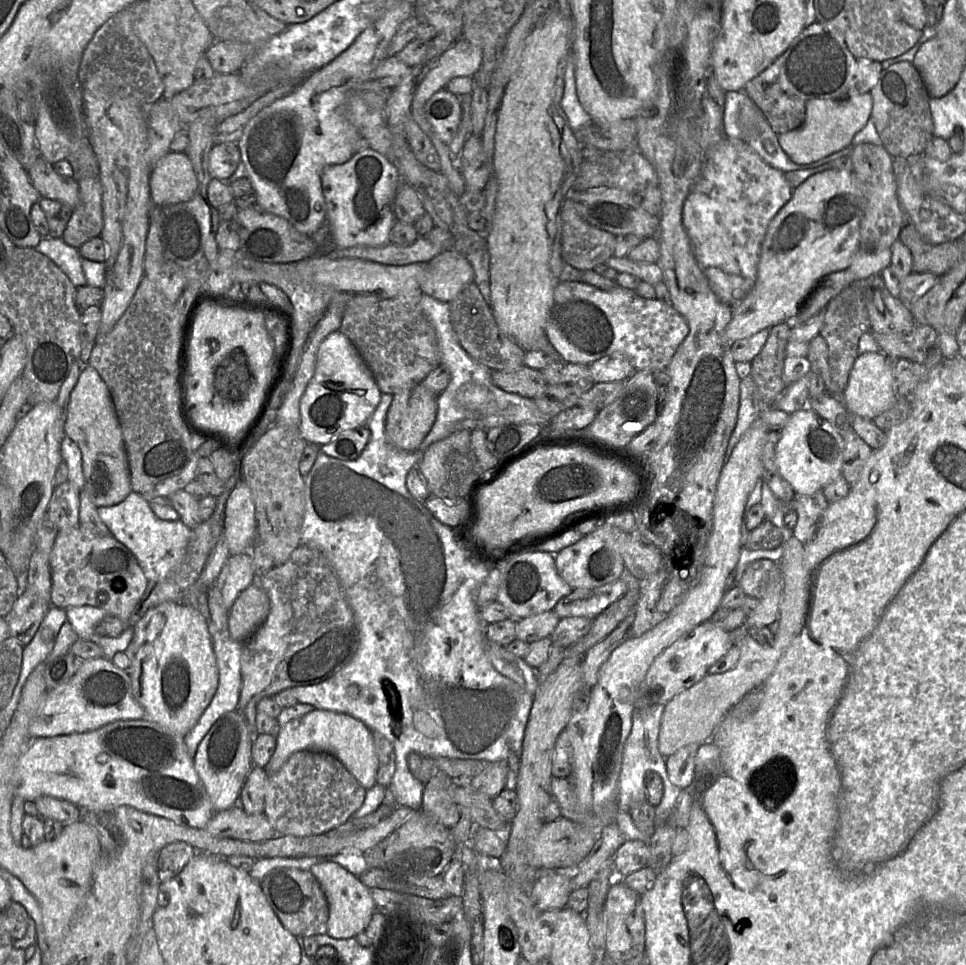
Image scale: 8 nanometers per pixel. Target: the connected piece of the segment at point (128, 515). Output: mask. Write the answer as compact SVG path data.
M132 491L121 503L98 508L98 514L111 535L136 557L149 582L159 582L165 579L181 564L192 536L192 530L180 520L159 519L153 513L148 500L140 493Z

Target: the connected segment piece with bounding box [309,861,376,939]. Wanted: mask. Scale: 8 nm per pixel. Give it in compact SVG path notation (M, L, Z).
M331 861L317 863L309 871L318 880L328 903L327 934L337 939L348 939L362 932L376 911L370 888L364 885L358 876Z

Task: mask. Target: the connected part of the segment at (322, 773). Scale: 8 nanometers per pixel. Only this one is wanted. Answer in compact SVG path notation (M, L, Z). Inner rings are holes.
M303 750L292 754L277 772L268 775L264 813L277 835L319 835L348 821L363 804L366 793L367 789L335 756Z

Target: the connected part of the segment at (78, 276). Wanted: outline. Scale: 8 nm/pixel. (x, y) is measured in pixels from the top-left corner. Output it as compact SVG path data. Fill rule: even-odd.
M43 238L36 249L49 257L76 288L87 285L82 268L83 257L77 248L68 245L62 238Z

